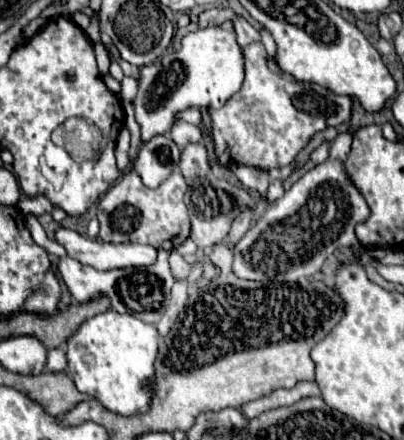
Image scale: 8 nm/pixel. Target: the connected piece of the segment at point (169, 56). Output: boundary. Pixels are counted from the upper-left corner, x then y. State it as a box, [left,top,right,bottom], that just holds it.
[119,23,243,143]

